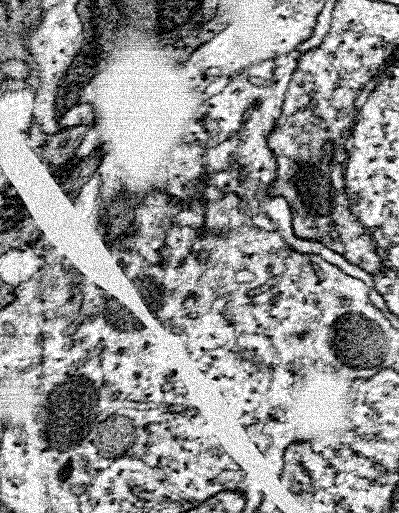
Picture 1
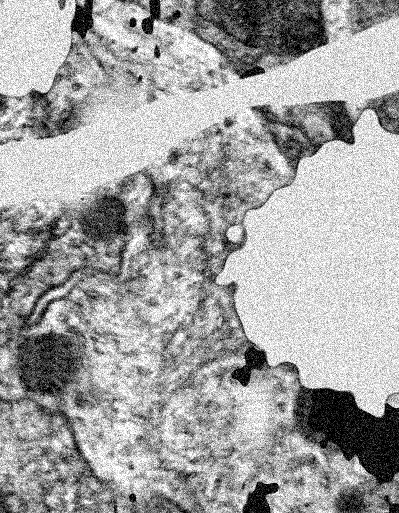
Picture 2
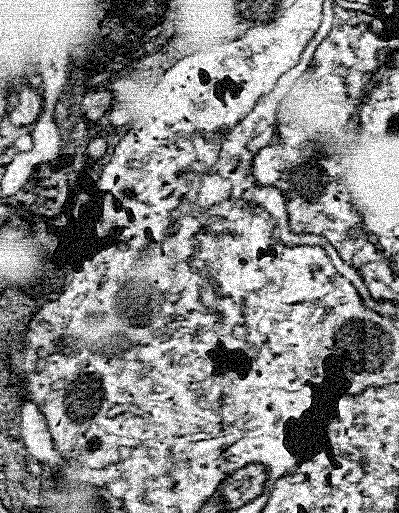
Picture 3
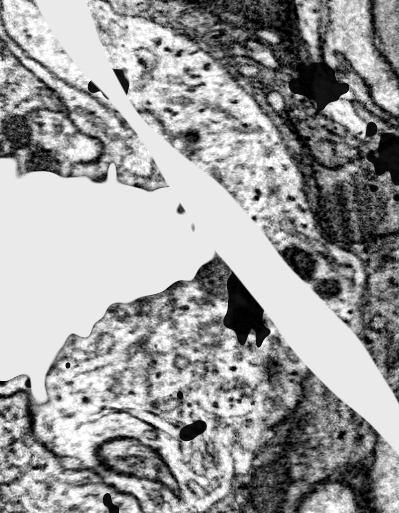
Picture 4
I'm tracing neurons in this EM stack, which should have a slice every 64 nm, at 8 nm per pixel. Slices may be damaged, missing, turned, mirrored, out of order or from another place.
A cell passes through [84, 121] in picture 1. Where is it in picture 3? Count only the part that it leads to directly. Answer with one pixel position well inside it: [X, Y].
[96, 105]

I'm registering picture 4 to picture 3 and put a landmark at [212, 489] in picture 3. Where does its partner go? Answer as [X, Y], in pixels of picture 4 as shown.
[168, 464]

